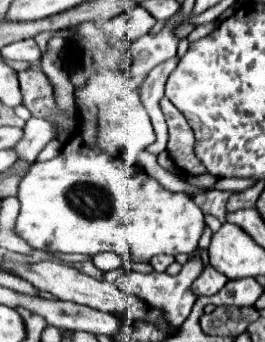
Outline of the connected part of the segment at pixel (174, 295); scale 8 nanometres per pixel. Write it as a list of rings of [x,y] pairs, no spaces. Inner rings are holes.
[[[196,258],[196,260],[190,260],[190,262],[182,268],[182,272],[176,274],[176,276],[170,276],[170,274],[166,274],[166,272],[164,272],[164,274],[158,274],[158,272],[152,272],[152,274],[124,272],[124,274],[116,280],[116,286],[118,286],[120,290],[124,290],[126,294],[132,294],[132,296],[142,298],[148,306],[162,308],[164,314],[166,314],[166,320],[168,320],[172,326],[180,326],[180,324],[188,318],[188,314],[190,314],[190,310],[192,310],[192,306],[194,306],[196,294],[192,292],[190,284],[192,284],[192,280],[196,280],[196,276],[200,274],[200,270],[202,270],[202,260]]]

